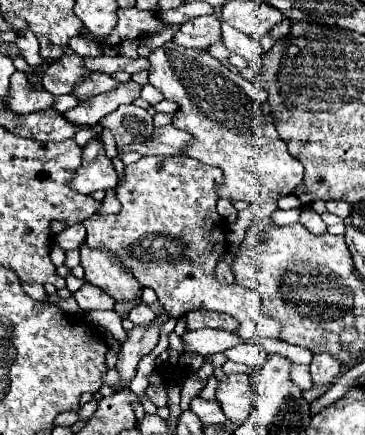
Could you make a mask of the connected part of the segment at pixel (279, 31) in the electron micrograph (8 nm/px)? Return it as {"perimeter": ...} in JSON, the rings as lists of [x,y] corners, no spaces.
{"perimeter":[[[284,19],[282,23],[278,23],[278,25],[270,31],[270,37],[272,37],[274,41],[282,41],[282,39],[286,37],[286,33],[290,31],[290,27],[292,27],[292,21],[290,21],[290,19]]]}

